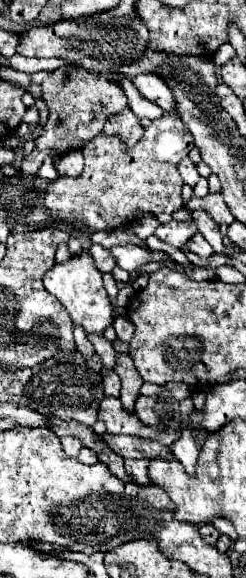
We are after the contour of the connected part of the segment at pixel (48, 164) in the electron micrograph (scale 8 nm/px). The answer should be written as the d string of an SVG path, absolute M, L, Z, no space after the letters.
M45 158L43 166L39 168L39 178L45 178L45 180L55 180L55 178L59 178L59 174L57 174L57 170L55 170L53 158Z

